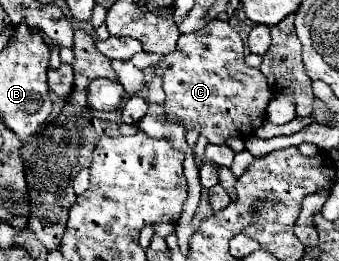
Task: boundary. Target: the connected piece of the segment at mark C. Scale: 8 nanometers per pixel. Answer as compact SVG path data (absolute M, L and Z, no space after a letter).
M212 20L204 28L178 38L178 46L172 54L166 54L164 60L154 66L154 74L164 80L166 92L166 112L168 120L180 118L186 130L196 130L200 136L206 136L210 144L224 144L228 138L250 138L266 120L266 108L270 102L270 88L260 70L250 68L244 62L244 44L238 32L224 20Z

